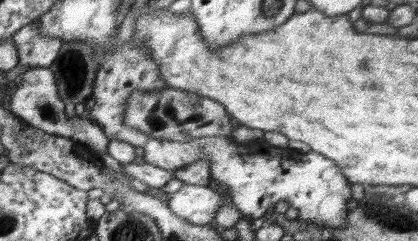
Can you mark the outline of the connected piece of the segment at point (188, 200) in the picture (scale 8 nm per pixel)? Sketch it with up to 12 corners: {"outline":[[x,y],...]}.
{"outline":[[183,184],[171,194],[171,212],[195,225],[213,221],[224,188]]}

